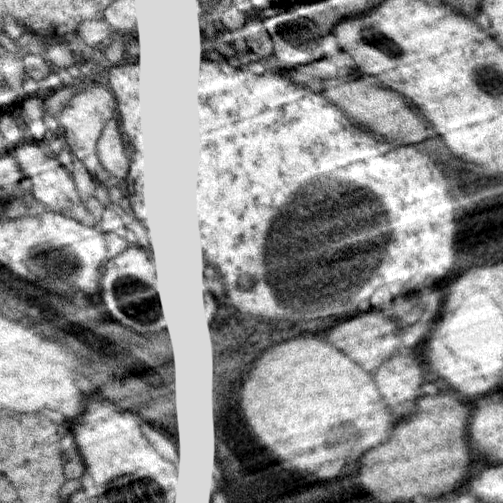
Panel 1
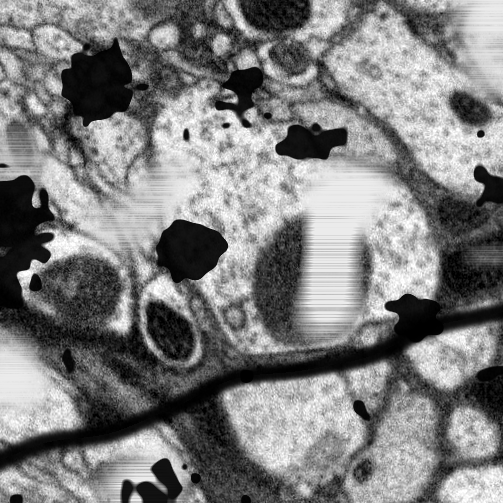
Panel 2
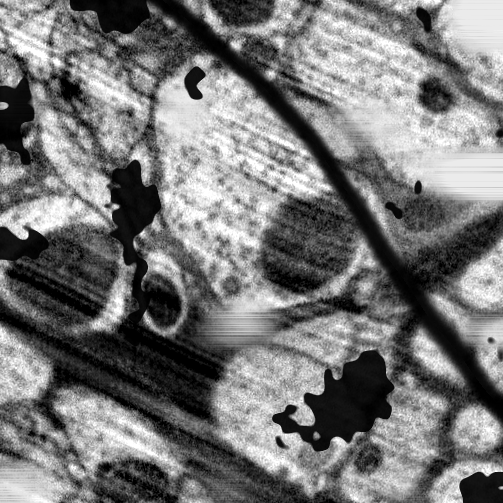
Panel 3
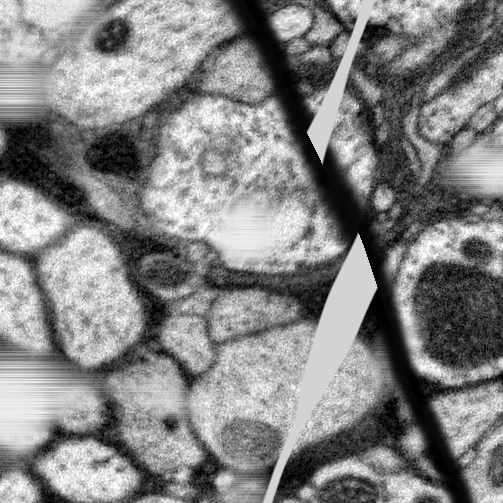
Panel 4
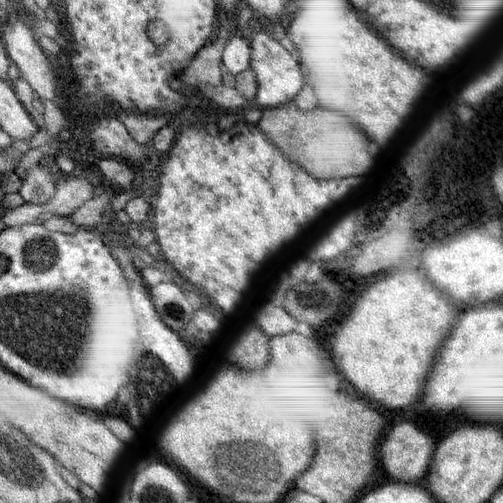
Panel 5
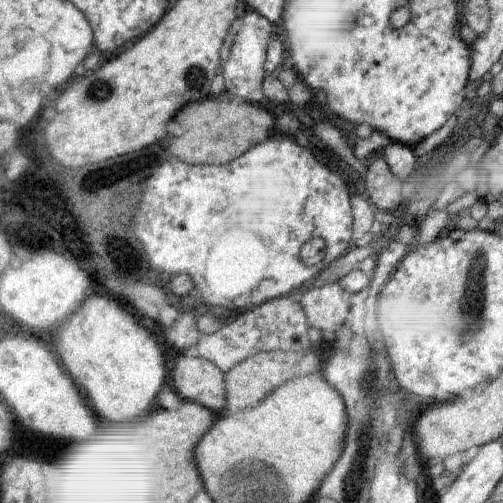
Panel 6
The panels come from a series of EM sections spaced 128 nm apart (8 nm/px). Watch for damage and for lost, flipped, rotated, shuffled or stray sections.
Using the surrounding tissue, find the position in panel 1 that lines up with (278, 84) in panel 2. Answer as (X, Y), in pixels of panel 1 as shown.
(286, 62)

